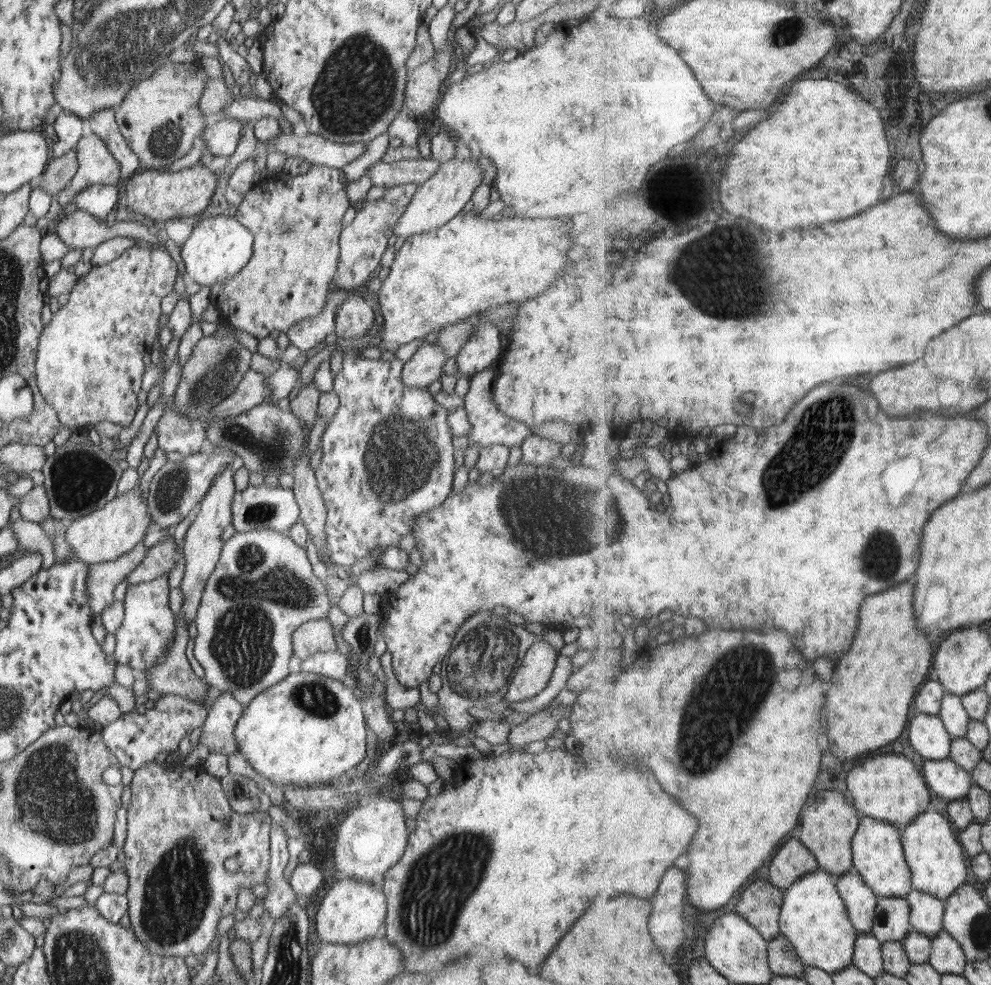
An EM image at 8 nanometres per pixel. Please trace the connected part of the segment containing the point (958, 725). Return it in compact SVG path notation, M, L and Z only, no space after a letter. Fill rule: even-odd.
M949 692L947 698L944 699L944 710L939 716L944 719L944 723L948 725L948 730L952 733L954 739L965 738L970 734L972 728L972 715L964 705L963 697Z

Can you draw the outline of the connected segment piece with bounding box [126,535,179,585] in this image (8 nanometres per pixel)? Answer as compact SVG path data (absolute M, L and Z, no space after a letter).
M172 535L166 541L159 542L147 549L142 562L127 576L126 582L129 582L128 585L139 585L160 575L170 574L179 558L174 548L175 544Z

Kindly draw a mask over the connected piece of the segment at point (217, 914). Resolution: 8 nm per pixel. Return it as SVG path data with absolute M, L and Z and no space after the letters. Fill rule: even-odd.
M150 761L144 763L140 769L134 771L134 777L131 780L132 797L127 812L127 837L124 844L124 854L126 860L121 868L128 875L129 885L125 892L128 899L128 916L130 917L130 929L135 937L152 953L158 956L182 956L187 957L190 954L201 954L212 944L212 940L216 938L216 928L218 921L224 916L233 915L236 910L236 899L238 891L244 889L252 889L256 884L262 884L267 877L270 866L270 840L271 831L270 815L263 813L256 814L239 814L231 809L230 803L226 798L226 793L222 789L221 778L210 775L203 766L196 768L184 767L184 765L176 767L168 767L163 764ZM234 857L238 859L240 868L238 874L226 871L224 864L226 859Z

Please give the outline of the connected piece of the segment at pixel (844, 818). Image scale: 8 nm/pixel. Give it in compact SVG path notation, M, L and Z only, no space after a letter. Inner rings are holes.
M826 790L816 798L812 798L812 802L808 802L802 821L800 840L816 853L824 868L838 872L840 875L856 871L853 840L866 815L855 803L848 800L844 792ZM824 794L826 794L826 802L824 802Z

